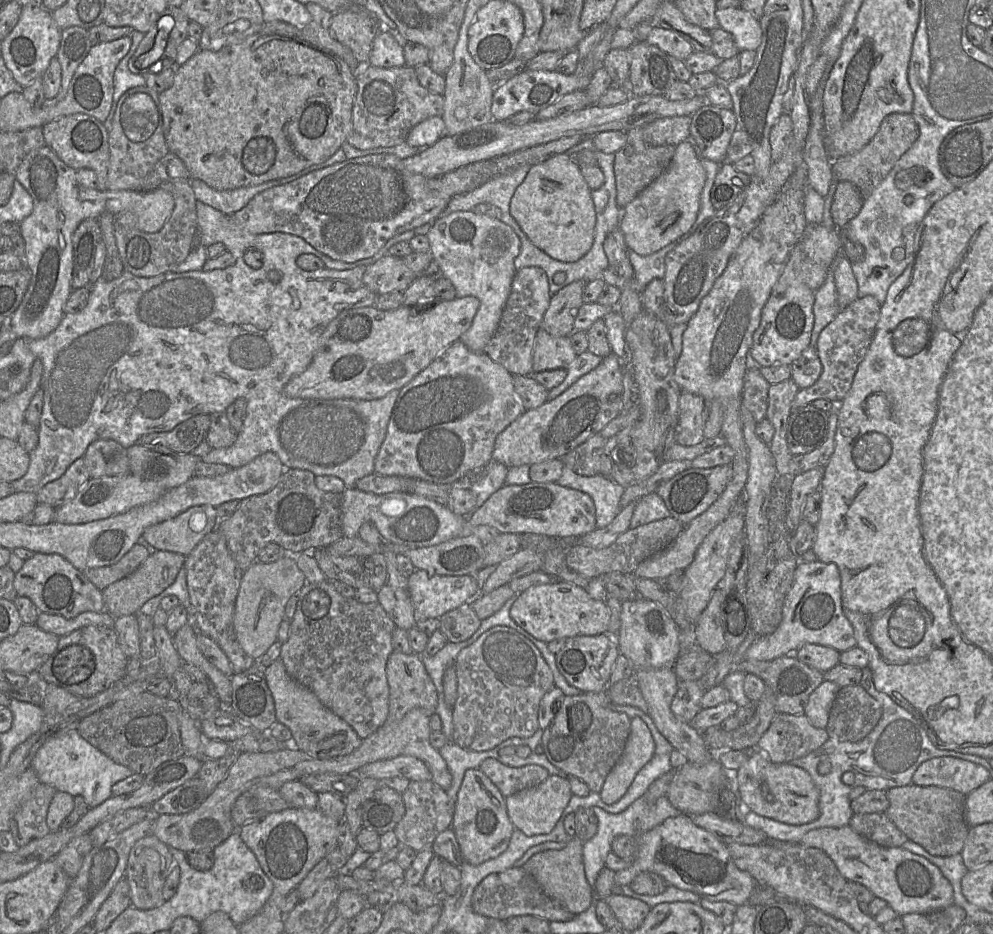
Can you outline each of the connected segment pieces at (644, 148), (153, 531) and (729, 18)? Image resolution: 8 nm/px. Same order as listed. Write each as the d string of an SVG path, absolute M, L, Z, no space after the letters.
M643 127L626 132L625 144L615 152L613 171L616 185L616 203L620 209L626 207L642 190L655 181L668 167L676 146L651 146L643 140Z
M193 506L174 518L146 528L141 536L159 551L188 556L198 543L218 526L216 507Z
M741 7L717 9L719 27L730 33L740 51L757 51L762 41L760 21Z

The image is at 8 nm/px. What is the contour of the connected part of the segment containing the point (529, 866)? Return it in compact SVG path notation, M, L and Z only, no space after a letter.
M576 836L570 837L563 849L536 853L522 866L550 898L556 900L574 915L586 911L593 901L593 891L584 871L583 844L584 842Z

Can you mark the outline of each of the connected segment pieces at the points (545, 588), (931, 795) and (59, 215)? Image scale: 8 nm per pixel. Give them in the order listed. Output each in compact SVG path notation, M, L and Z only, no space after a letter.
M565 581L532 586L523 591L512 605L510 616L520 627L546 643L558 638L604 634L610 623L606 602L591 598L586 589Z
M913 783L891 788L886 793L889 807L885 813L909 840L934 856L948 857L961 853L970 830L965 818L967 795L950 788Z
M47 145L29 152L14 173L18 181L33 199L33 211L20 223L20 234L25 243L25 265L31 272L31 279L24 297L9 318L10 330L17 338L39 339L49 335L62 321L63 308L72 290L73 245L72 236L78 225L85 219L98 219L103 212L116 215L122 211L132 212L137 218L140 230L148 233L159 231L171 215L174 198L171 193L161 188L147 192L129 190L99 190L79 185L75 169L67 166Z

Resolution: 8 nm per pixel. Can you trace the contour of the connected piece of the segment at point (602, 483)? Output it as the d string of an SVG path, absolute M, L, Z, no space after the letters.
M564 466L557 484L582 491L592 498L595 504L597 528L608 526L621 510L620 499L625 488L614 482L609 476L601 474L582 476Z

